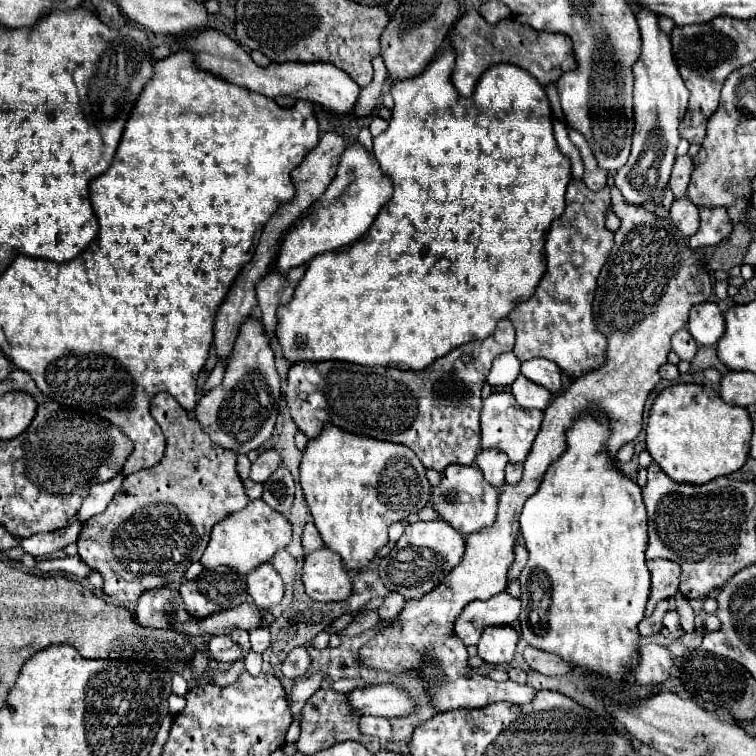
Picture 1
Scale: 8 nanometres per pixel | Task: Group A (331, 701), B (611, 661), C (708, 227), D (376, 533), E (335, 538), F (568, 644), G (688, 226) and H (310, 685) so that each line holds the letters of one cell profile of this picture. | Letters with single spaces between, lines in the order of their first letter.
A
B F
C
D E
G
H

